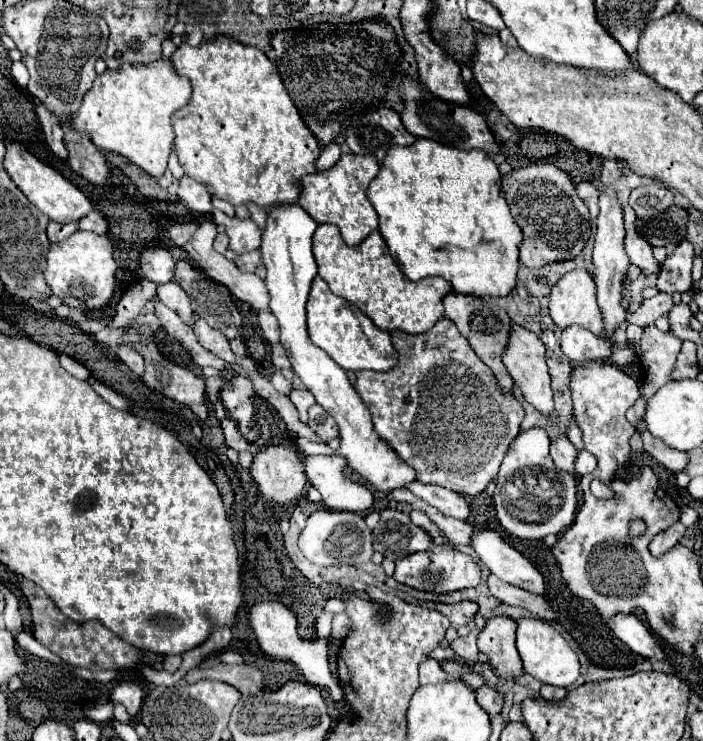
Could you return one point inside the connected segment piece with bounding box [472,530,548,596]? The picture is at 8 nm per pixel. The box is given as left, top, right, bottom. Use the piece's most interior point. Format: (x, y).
(509, 565)

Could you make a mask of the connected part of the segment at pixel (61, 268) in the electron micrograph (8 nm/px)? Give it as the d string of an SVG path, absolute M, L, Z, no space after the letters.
M78 230L64 242L52 244L48 252L48 266L44 270L46 282L56 296L60 296L70 308L100 310L108 304L116 288L116 262L114 250L106 236Z

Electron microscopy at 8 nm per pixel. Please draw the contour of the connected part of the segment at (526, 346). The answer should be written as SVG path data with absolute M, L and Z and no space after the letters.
M512 324L510 338L508 338L506 350L502 354L502 362L508 368L514 382L524 392L526 402L530 402L538 412L550 414L554 408L554 402L552 402L552 390L550 390L550 374L548 374L548 366L546 366L546 350L544 350L542 340L532 330Z

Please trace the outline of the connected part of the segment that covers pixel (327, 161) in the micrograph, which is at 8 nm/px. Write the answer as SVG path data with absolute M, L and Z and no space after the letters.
M330 142L328 146L322 148L322 154L320 154L318 162L316 162L316 168L318 168L318 170L328 170L328 168L332 168L332 166L338 162L340 154L342 154L340 144L338 144L338 142Z

